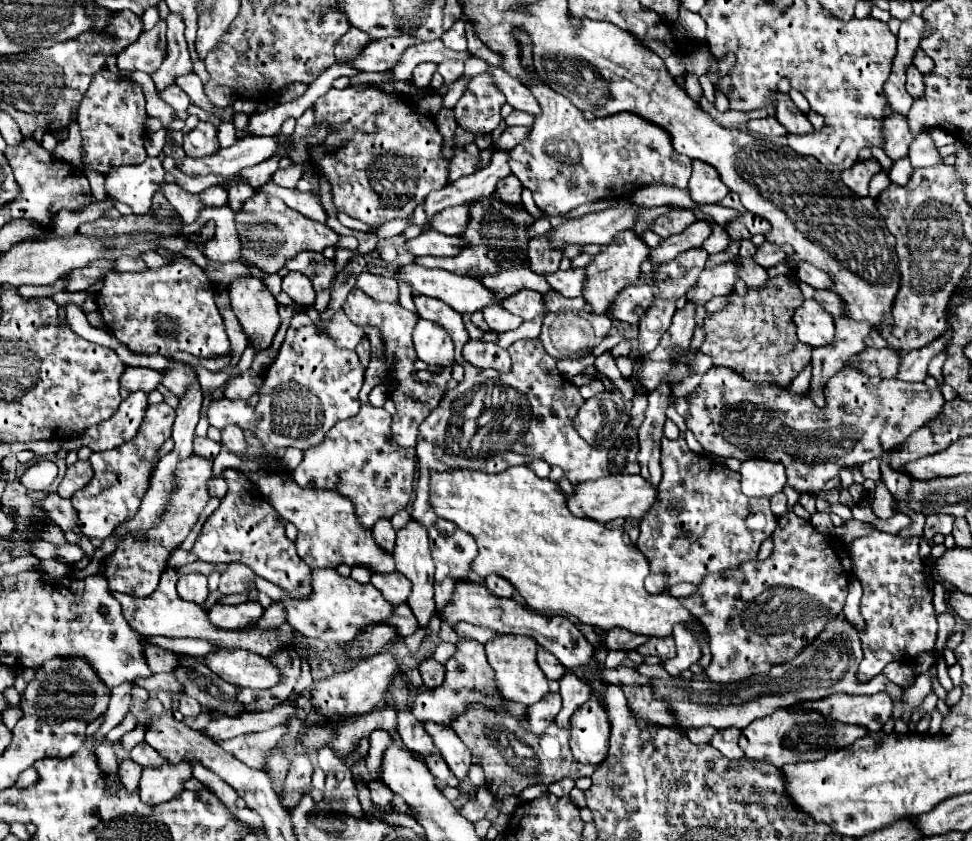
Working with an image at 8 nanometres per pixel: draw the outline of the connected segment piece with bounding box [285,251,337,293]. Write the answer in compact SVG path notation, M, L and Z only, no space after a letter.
M301 251L297 253L295 257L287 259L285 261L285 267L295 271L293 269L293 263L297 263L297 271L307 275L315 287L315 291L325 291L329 289L333 277L337 275L337 267L335 267L335 261L331 259L325 259L321 253L311 253L311 251Z

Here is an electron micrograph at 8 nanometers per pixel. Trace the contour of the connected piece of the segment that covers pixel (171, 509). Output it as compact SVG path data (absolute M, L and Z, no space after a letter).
M191 455L189 459L179 463L179 467L177 467L177 489L175 489L175 495L167 507L167 513L163 515L163 521L159 523L159 527L149 529L149 539L145 543L125 539L121 545L117 545L115 553L107 561L103 575L109 579L111 591L121 591L127 595L145 597L157 589L159 577L167 567L169 555L173 553L173 549L177 549L185 541L185 537L191 533L193 525L197 523L199 515L203 513L205 505L211 499L211 495L209 495L211 467L213 467L213 461L205 459L201 455Z

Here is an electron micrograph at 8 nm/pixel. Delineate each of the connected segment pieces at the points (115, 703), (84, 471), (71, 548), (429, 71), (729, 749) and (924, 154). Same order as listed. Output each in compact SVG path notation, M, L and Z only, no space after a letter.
M125 683L117 687L117 691L111 691L109 709L105 711L105 721L95 735L107 735L115 725L119 725L125 719L127 713L129 713L129 685Z
M77 461L75 465L71 465L57 489L57 493L61 497L71 497L75 491L79 491L81 487L85 487L85 483L89 483L89 479L93 477L91 475L93 469L91 469L91 463L89 461Z
M61 545L57 549L59 549L59 555L69 563L77 563L85 557L85 551L79 545Z
M419 63L413 71L413 83L423 89L423 87L429 87L431 83L431 77L433 73L437 71L437 63Z
M729 727L725 731L717 731L711 739L711 745L719 749L727 759L741 759L741 747L737 745L739 741L739 729Z
M925 127L923 131L919 131L909 147L909 159L913 167L927 167L927 165L935 165L941 163L941 155L939 149L931 137L931 129Z

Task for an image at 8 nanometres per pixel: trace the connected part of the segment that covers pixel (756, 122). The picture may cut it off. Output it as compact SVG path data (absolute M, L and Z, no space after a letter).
M765 117L765 119L751 119L747 121L747 127L753 135L769 135L769 137L779 137L779 135L787 135L785 127L781 127L781 123L777 123L775 117Z

